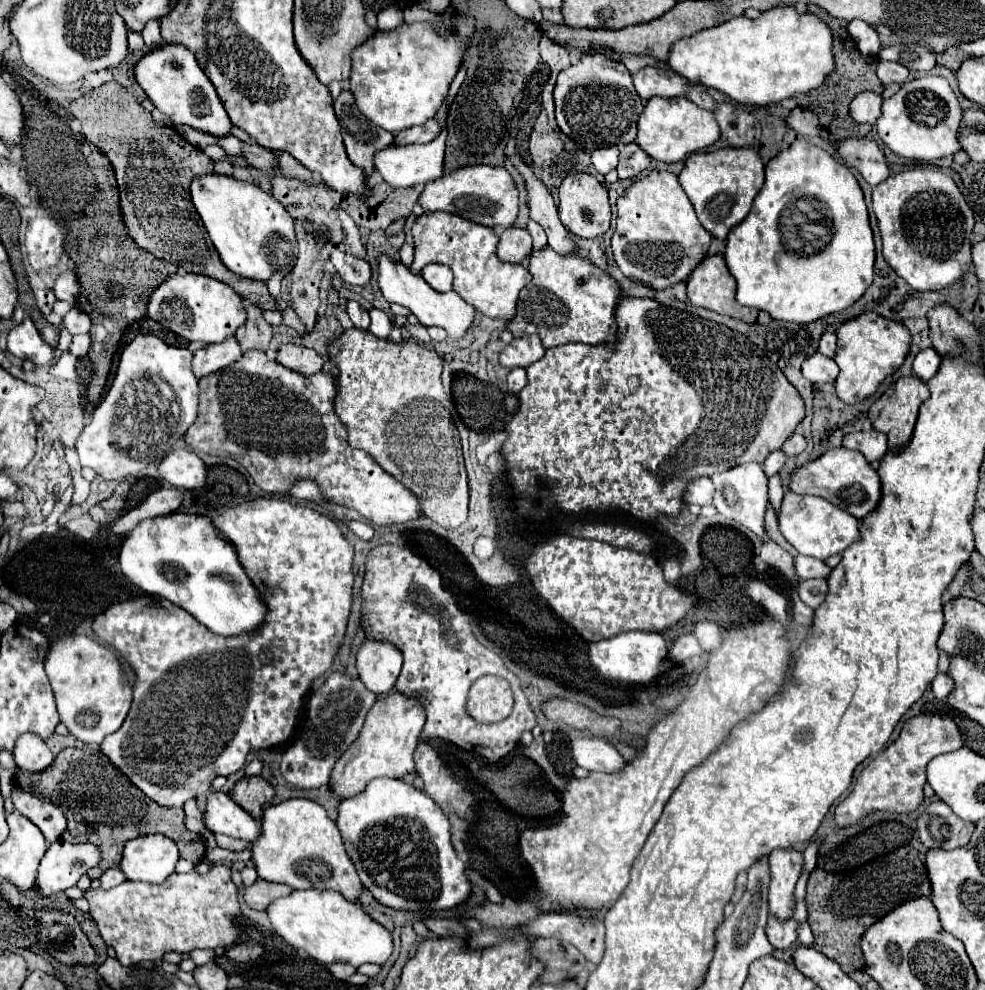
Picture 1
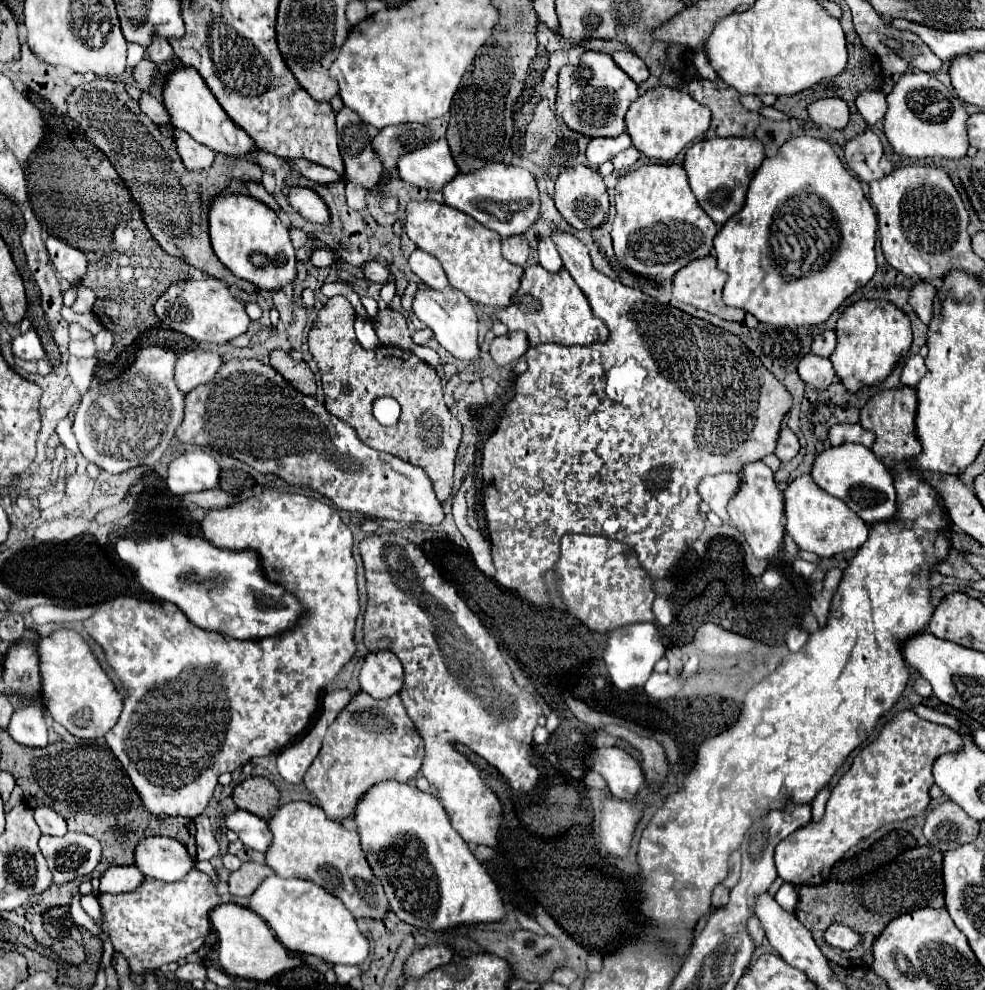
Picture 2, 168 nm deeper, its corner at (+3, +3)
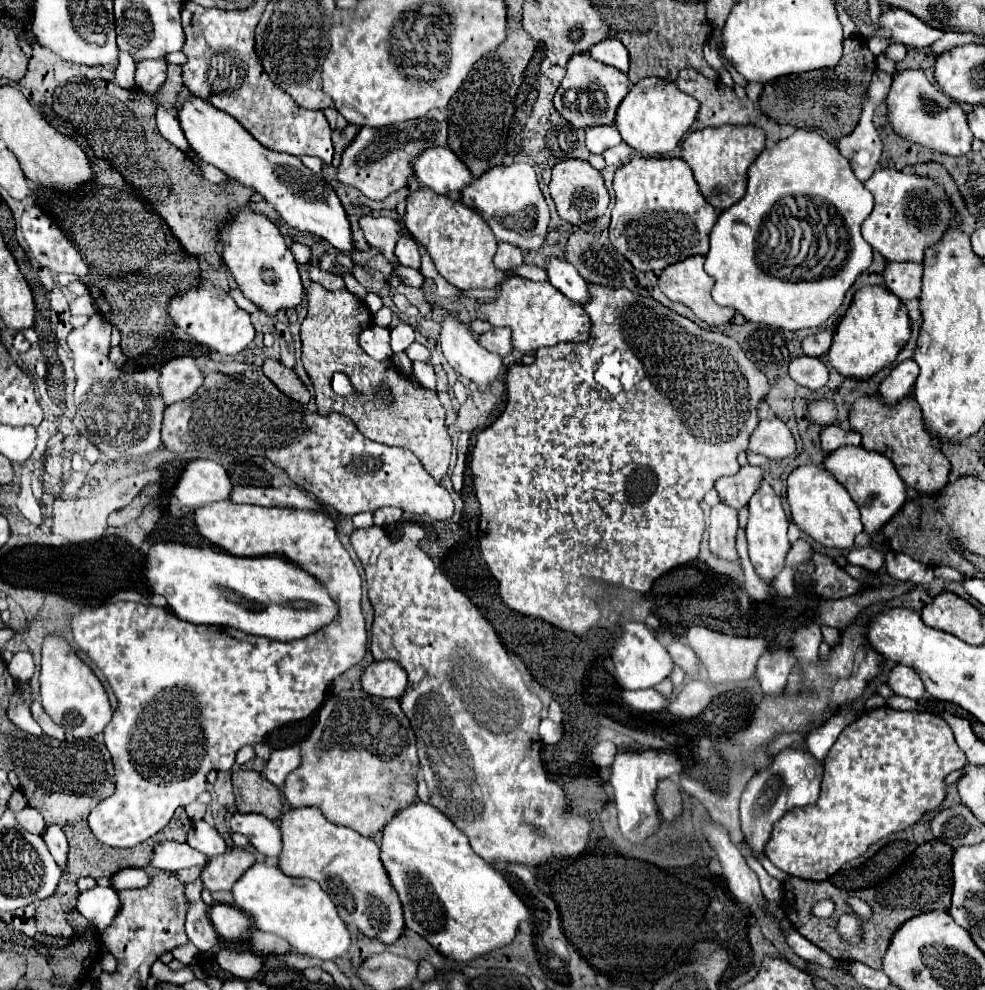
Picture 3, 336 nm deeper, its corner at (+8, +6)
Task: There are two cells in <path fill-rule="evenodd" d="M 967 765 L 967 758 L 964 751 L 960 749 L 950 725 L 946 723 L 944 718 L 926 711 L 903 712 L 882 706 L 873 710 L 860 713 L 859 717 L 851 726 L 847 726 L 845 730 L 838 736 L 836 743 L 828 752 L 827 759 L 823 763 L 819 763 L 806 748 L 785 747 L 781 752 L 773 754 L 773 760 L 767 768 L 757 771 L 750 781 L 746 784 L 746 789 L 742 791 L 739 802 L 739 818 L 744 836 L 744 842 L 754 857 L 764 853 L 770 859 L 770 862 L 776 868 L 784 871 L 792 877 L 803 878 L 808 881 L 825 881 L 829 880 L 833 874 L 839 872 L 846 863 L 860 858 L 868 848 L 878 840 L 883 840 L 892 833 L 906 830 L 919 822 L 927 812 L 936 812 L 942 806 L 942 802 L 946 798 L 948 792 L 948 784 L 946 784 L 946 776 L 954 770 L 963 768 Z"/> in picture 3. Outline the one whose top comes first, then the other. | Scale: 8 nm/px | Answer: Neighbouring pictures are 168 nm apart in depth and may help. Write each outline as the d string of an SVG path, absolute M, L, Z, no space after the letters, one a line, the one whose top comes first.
M882 706L860 713L851 726L838 736L823 762L823 777L818 800L809 806L788 810L772 826L764 854L776 868L792 877L808 881L829 880L846 863L860 858L878 840L906 830L927 812L936 812L948 792L946 776L967 765L950 725L944 718L926 711L903 712Z
M785 747L773 754L767 768L757 771L746 784L739 802L739 818L744 842L754 857L764 853L772 826L788 810L814 804L820 797L823 763L819 763L806 748Z

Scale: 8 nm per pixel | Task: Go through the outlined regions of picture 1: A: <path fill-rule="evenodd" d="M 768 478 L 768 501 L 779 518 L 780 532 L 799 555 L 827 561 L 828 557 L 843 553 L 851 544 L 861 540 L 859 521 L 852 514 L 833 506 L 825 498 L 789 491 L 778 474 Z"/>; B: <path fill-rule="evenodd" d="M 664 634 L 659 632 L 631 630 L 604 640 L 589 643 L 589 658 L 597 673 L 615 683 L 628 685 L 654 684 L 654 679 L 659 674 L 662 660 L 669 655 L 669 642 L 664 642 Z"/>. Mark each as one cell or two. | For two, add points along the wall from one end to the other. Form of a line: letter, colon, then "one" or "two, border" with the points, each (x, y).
A: two, border (788, 490), (781, 500), (778, 517)
B: one

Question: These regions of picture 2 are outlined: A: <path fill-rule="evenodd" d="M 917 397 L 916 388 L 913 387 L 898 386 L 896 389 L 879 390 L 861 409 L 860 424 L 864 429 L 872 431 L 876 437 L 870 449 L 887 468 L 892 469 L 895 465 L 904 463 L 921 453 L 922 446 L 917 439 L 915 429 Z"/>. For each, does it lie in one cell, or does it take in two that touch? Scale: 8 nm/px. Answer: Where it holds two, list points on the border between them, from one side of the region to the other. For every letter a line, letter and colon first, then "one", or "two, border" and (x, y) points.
A: one

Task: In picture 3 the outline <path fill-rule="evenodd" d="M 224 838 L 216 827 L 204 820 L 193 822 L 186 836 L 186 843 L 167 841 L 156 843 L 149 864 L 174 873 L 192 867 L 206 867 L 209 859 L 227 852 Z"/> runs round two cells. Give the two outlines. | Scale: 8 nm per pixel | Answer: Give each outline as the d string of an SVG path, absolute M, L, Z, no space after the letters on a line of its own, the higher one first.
M204 820L192 823L186 836L186 843L194 850L204 853L208 859L223 855L228 849L224 838L219 834L216 827L210 826Z
M176 841L156 843L153 850L154 855L149 864L167 873L174 873L184 868L206 867L209 861L208 856L194 850L187 843Z

